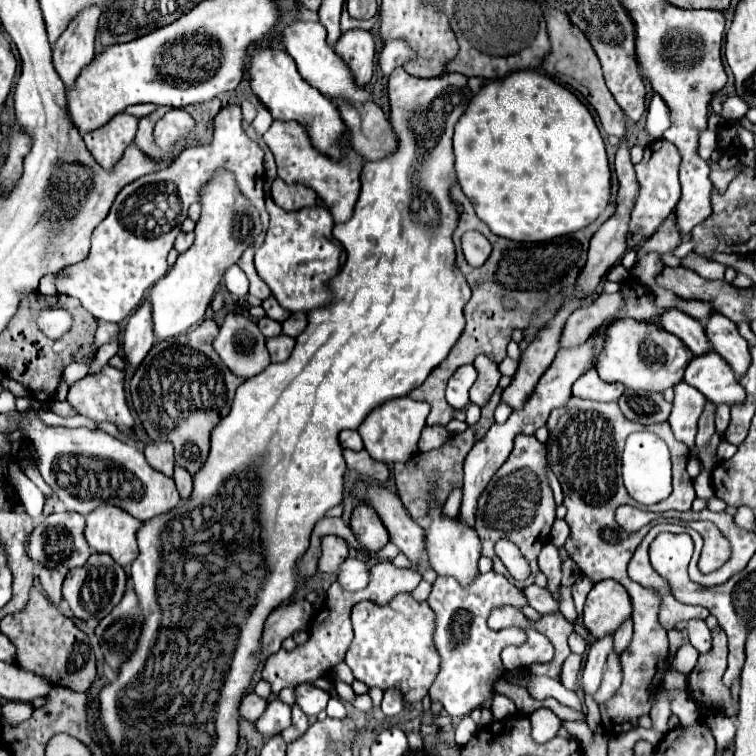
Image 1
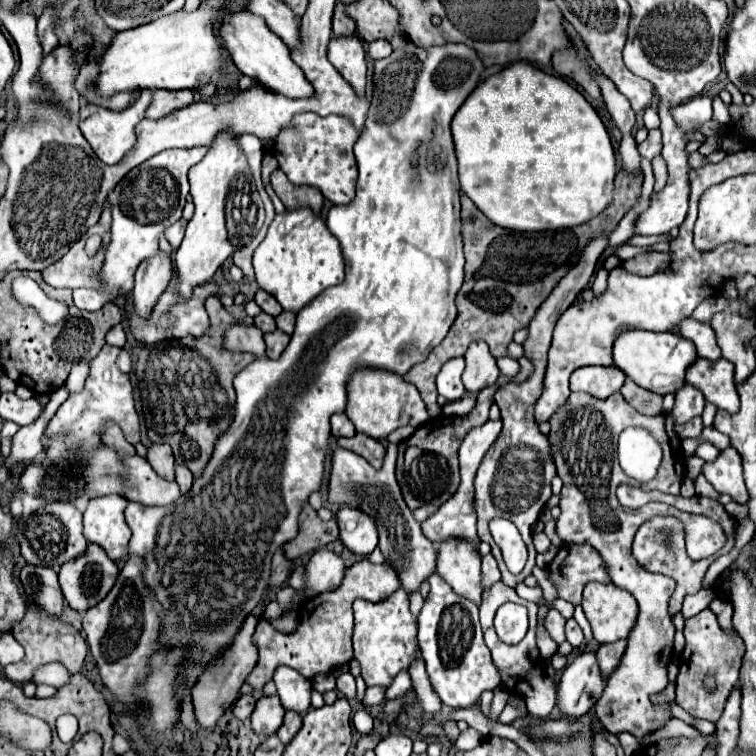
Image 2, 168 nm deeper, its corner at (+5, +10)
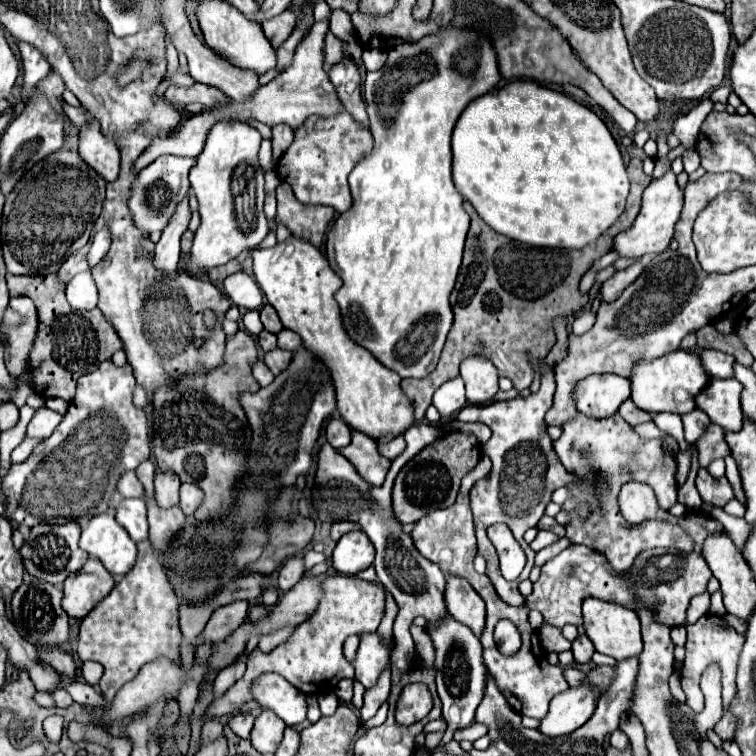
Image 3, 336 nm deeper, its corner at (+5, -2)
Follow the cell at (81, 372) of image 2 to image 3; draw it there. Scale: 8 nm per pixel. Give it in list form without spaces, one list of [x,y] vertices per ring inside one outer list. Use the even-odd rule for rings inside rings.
[[[39,408],[27,426],[27,436],[47,438],[57,428],[59,420],[63,420],[63,414],[57,414],[49,408]]]

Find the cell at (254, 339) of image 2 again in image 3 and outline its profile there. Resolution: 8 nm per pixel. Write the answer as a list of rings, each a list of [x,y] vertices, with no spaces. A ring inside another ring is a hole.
[[[259,360],[255,366],[253,366],[253,376],[255,376],[255,380],[261,384],[261,386],[269,386],[271,382],[273,382],[273,374],[271,374],[271,370]]]

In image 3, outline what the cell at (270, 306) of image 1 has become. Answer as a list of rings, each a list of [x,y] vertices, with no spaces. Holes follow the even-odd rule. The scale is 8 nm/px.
[[[265,304],[261,308],[261,322],[263,322],[265,330],[271,334],[279,334],[283,330],[283,324],[281,324],[281,320],[279,320],[279,316],[271,304]]]

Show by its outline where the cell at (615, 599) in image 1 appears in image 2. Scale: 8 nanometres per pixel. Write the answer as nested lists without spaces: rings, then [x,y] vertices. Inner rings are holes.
[[[589,582],[581,606],[599,644],[627,638],[637,620],[635,598],[611,582]]]

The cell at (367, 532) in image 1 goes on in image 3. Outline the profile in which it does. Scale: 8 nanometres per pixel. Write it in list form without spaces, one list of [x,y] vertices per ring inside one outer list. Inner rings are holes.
[[[347,532],[333,550],[333,568],[339,574],[357,574],[373,564],[375,548],[365,532]]]

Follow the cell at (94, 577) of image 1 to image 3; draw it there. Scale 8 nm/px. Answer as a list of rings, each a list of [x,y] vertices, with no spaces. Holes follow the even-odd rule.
[[[89,558],[81,572],[65,580],[63,608],[73,618],[85,618],[115,586],[113,576],[97,558]]]

